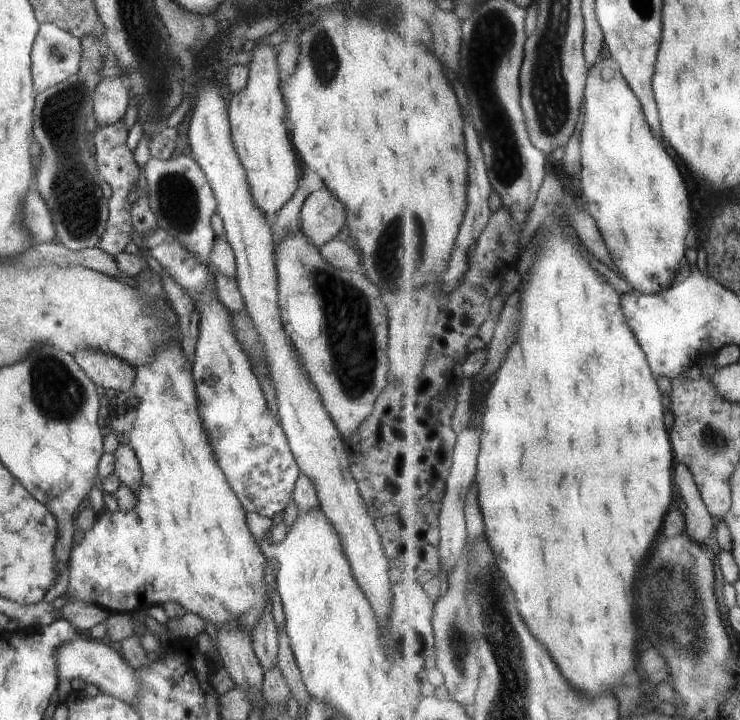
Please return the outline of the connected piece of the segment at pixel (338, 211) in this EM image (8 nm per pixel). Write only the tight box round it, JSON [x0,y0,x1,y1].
[299,187,346,248]

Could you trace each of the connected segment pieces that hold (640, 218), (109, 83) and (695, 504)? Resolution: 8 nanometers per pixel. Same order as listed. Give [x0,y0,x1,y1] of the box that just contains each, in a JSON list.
[[581,58,692,294],[93,77,130,126],[676,464,718,544]]

